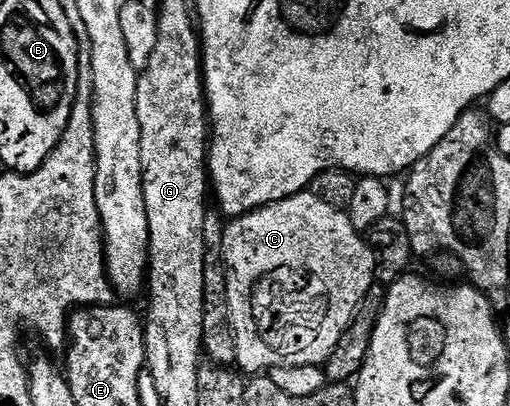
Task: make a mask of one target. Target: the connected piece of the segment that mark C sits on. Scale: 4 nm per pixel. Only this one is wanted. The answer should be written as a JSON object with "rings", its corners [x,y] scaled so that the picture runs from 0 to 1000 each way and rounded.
{"rings":[[[606,473],[576,478],[559,493],[543,493],[535,502],[516,507],[476,527],[469,537],[451,539],[437,562],[437,650],[445,660],[445,768],[453,778],[453,813],[461,820],[461,879],[467,909],[478,924],[500,926],[510,916],[529,916],[545,901],[596,901],[614,897],[633,901],[641,879],[661,857],[675,818],[686,808],[712,732],[737,702],[735,626],[727,618],[722,589],[684,542],[678,517],[653,512],[653,502],[637,502],[637,493],[622,493]]]}

